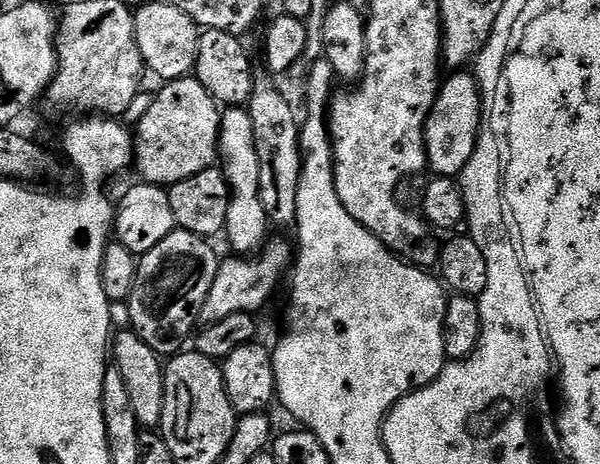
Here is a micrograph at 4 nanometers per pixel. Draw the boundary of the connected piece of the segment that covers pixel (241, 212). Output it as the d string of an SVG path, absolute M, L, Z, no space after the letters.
M230 106L222 112L218 155L221 172L230 187L224 239L234 247L235 253L257 253L267 243L272 225L264 210L264 202L260 202L260 154L256 154L256 130L252 130L252 118L245 107Z

